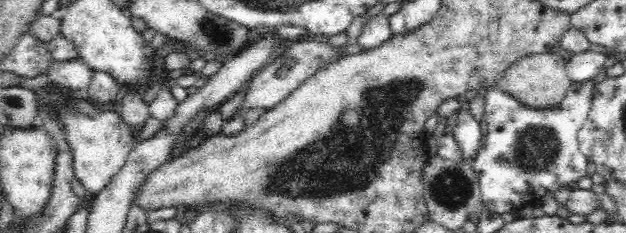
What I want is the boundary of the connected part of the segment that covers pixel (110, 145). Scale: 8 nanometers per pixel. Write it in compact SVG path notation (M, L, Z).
M51 81L30 91L34 93L33 110L50 109L50 116L63 125L64 136L72 151L72 171L76 180L82 183L88 195L104 190L120 172L136 143L129 126L116 111L92 107L88 99L74 97L70 94L71 89Z

